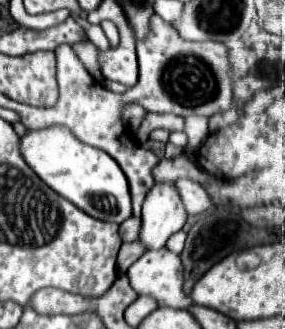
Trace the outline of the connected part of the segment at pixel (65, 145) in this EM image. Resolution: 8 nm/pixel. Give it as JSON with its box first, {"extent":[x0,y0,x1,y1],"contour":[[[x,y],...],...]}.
{"extent":[20,127,132,223],"contour":[[[48,127],[40,131],[28,131],[28,135],[20,139],[20,149],[26,163],[48,187],[52,187],[58,195],[66,197],[90,217],[122,223],[132,215],[128,181],[118,163],[108,153],[78,141],[68,129]]]}

